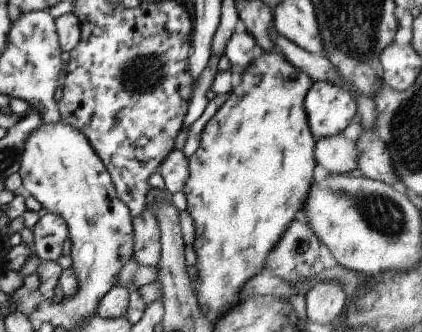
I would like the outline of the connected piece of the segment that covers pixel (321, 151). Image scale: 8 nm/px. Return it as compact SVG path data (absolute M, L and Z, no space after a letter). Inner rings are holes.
M343 133L316 140L314 156L330 173L347 175L357 172L357 144L343 136Z

